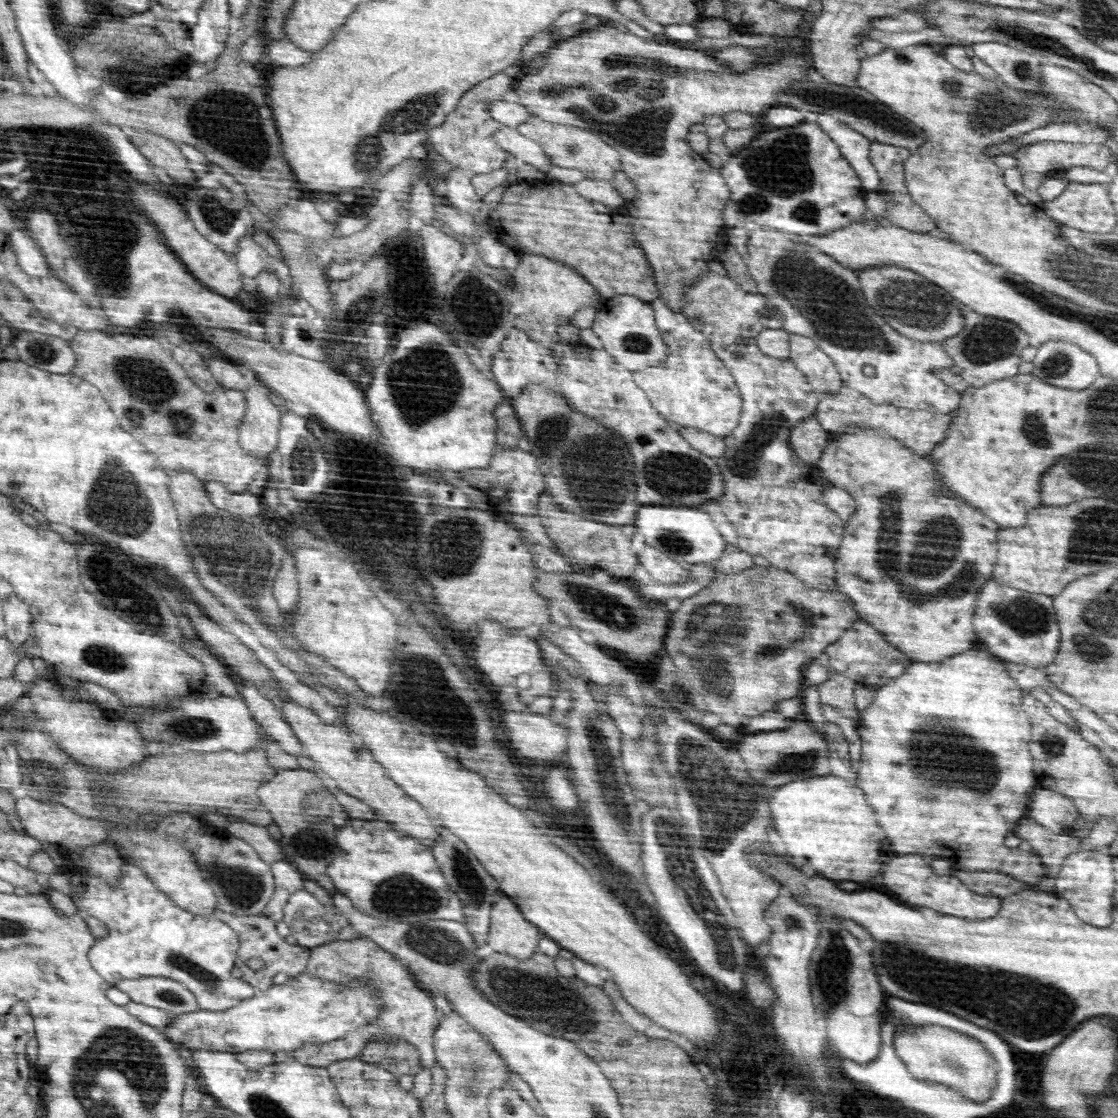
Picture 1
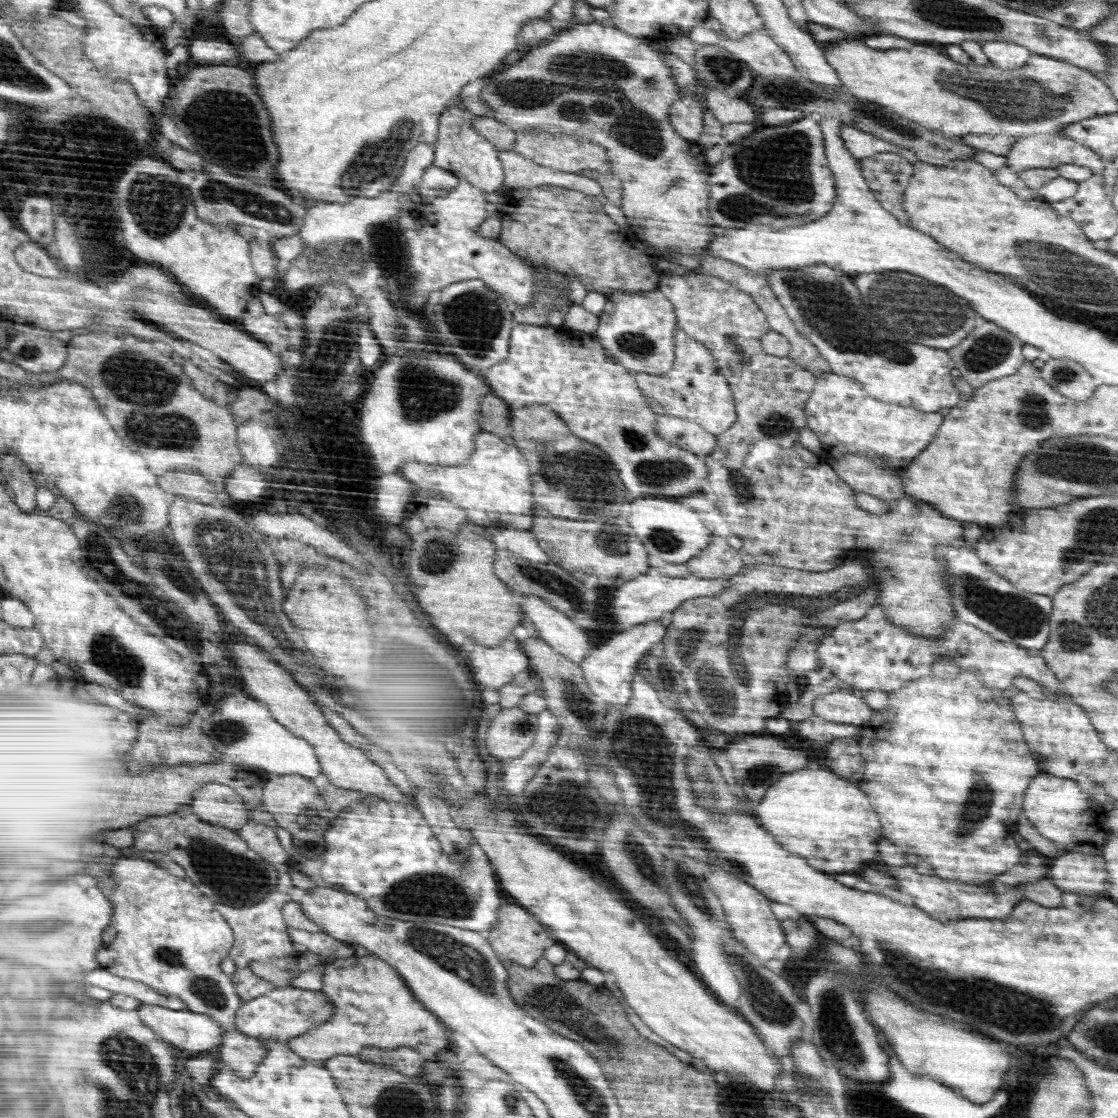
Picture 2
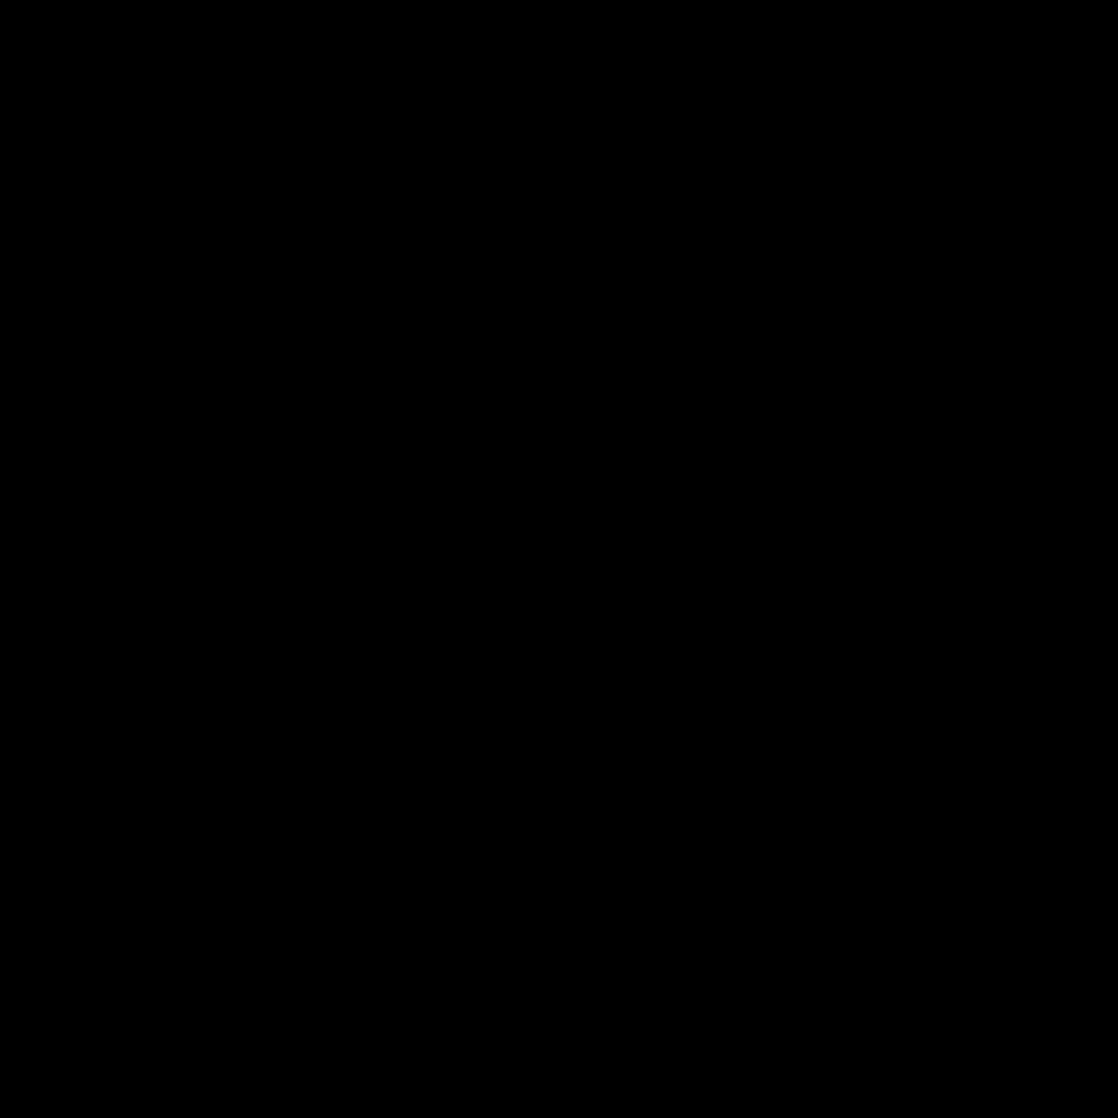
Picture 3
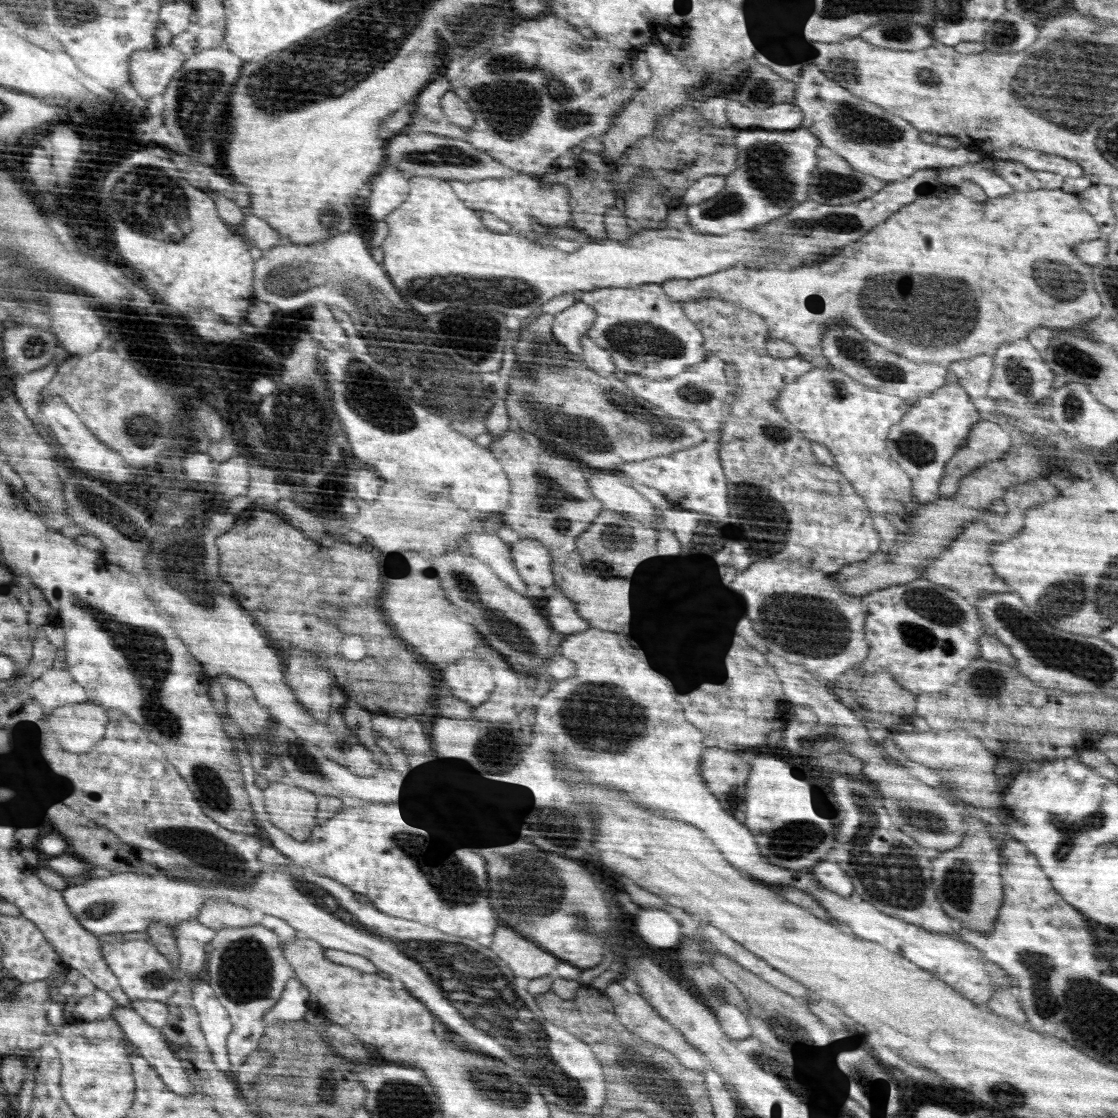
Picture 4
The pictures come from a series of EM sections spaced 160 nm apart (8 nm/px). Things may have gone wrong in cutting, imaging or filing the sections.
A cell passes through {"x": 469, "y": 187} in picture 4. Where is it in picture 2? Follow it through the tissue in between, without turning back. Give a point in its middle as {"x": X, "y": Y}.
{"x": 460, "y": 149}

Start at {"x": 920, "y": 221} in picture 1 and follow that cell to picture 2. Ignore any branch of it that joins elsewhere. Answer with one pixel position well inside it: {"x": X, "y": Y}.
{"x": 889, "y": 176}

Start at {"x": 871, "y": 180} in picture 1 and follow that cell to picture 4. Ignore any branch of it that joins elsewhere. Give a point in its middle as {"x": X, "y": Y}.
{"x": 875, "y": 142}

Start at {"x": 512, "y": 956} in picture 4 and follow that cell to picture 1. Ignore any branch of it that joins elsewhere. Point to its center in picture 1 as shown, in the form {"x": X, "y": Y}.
{"x": 512, "y": 935}

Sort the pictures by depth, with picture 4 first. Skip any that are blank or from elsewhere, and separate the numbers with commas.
4, 2, 1

